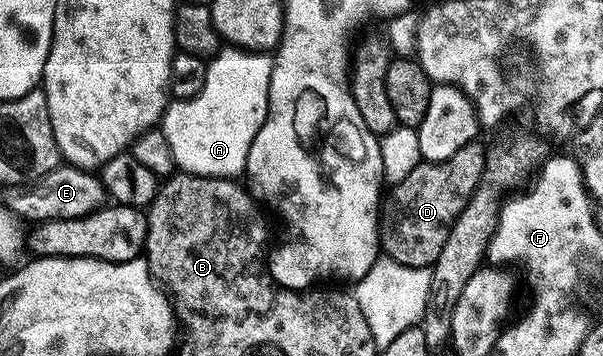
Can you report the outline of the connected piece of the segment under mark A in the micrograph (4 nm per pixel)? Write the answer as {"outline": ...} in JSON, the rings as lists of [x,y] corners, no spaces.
{"outline":[[[229,45],[218,50],[207,64],[202,89],[189,99],[174,98],[166,106],[159,128],[165,135],[174,164],[184,174],[237,177],[244,172],[251,141],[255,141],[255,133],[259,133],[269,112],[269,78],[273,72],[273,61],[268,54],[260,51],[246,51]]]}

